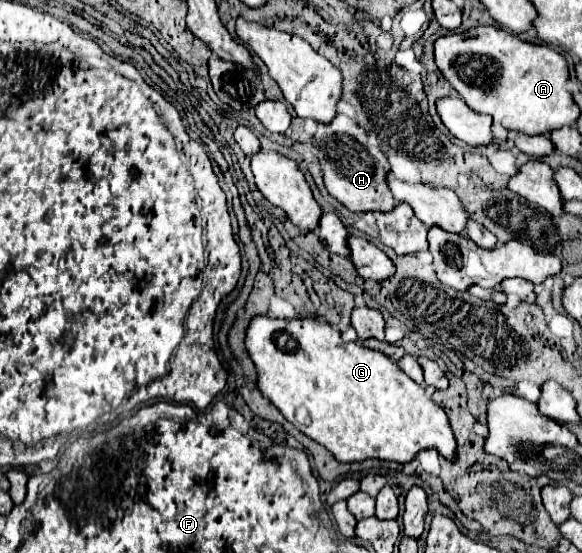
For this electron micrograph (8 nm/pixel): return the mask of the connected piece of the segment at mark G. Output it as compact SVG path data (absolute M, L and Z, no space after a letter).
M255 316L245 330L245 350L255 364L261 394L297 430L327 448L335 460L361 462L365 458L381 458L405 464L425 448L435 448L441 456L453 460L457 444L443 408L425 396L425 390L409 380L397 362L379 354L379 350L365 348L357 342L343 342L339 330L329 322L321 318L281 320Z

